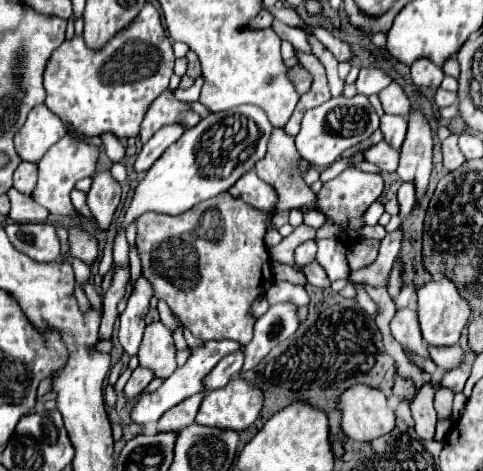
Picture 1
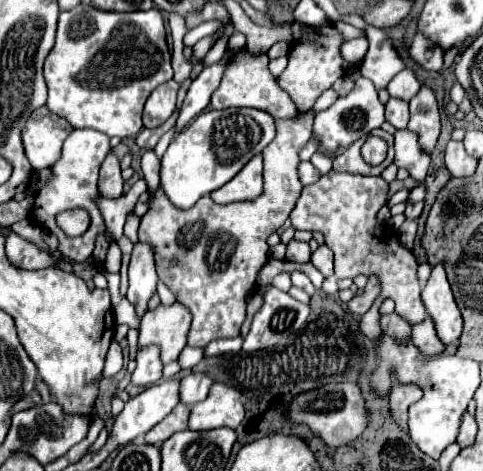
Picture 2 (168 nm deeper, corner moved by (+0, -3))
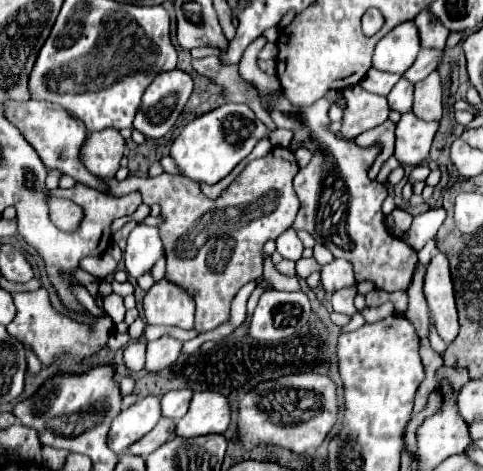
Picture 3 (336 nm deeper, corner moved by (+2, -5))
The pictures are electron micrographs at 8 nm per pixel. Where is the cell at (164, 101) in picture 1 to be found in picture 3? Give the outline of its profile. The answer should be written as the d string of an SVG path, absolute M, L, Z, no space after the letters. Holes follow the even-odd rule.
M173 69L173 71L161 71L153 83L149 85L149 91L145 91L143 95L143 103L135 115L135 129L141 131L147 139L159 139L163 137L167 131L171 131L171 127L175 125L175 121L179 119L179 115L183 113L189 97L193 91L193 79L189 73L181 71L181 69Z

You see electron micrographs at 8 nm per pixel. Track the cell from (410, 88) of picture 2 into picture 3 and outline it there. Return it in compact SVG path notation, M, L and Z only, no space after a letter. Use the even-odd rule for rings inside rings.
M421 49L415 63L409 67L409 71L405 71L405 79L409 79L411 83L417 83L421 79L425 79L431 71L435 71L439 67L443 59L443 51L441 49Z

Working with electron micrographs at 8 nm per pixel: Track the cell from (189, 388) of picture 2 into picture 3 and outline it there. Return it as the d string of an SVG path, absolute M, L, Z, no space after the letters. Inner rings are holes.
M169 391L163 399L161 399L161 415L169 417L173 421L181 419L189 407L189 399L191 399L191 391Z

